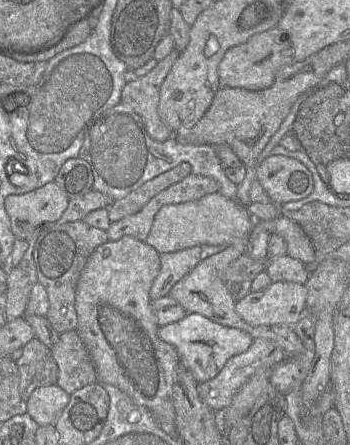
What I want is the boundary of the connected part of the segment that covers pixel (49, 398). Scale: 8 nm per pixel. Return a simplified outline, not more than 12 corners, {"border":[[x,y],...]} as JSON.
{"border":[[58,385],[39,387],[26,402],[39,426],[54,425],[70,394]]}

